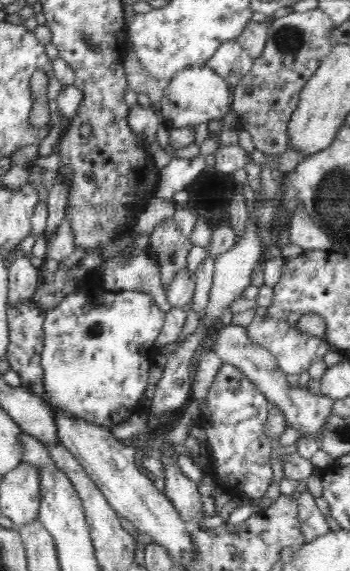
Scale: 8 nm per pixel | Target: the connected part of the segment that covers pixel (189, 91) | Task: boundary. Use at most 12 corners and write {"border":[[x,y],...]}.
{"border":[[209,67],[179,70],[160,99],[172,128],[221,121],[229,84]]}

